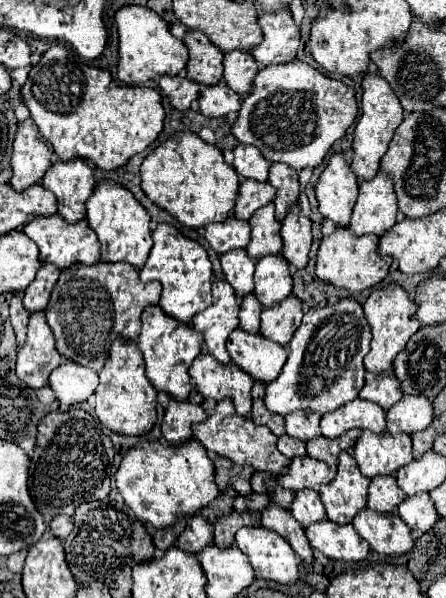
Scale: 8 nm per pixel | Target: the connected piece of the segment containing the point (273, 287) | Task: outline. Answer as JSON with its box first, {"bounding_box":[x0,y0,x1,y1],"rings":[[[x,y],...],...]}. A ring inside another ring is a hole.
{"bounding_box":[254,256,292,308],"rings":[[[266,256],[256,262],[254,296],[262,308],[272,308],[292,292],[292,276],[282,256]]]}

